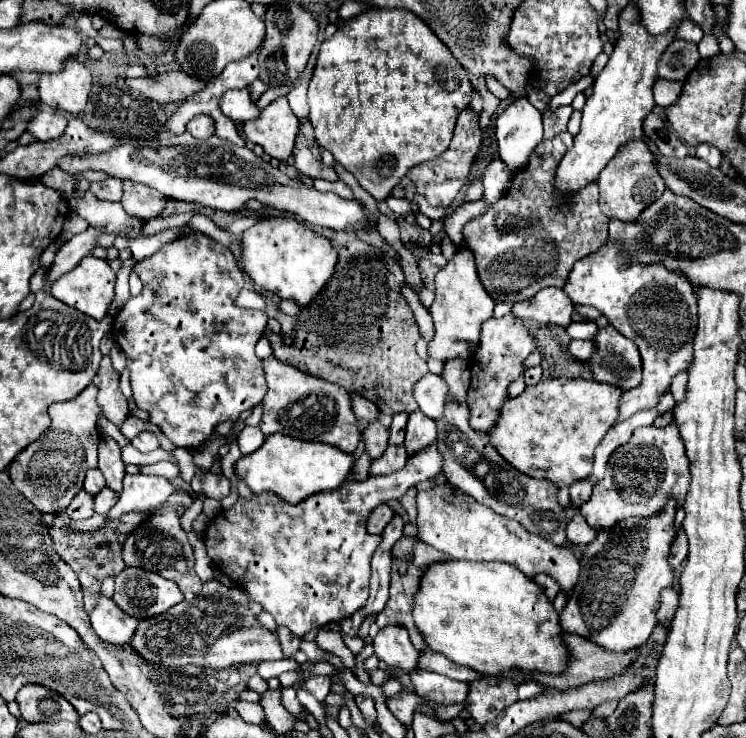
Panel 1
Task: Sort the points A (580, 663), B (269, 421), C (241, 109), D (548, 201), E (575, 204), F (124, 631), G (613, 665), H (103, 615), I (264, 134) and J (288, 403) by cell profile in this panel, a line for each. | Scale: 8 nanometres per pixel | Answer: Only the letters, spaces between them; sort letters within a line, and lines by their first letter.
A G
B J
C
D E
F H
I

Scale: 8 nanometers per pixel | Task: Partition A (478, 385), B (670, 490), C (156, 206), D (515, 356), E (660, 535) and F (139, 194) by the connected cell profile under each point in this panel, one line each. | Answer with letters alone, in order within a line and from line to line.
A D
B
C F
E

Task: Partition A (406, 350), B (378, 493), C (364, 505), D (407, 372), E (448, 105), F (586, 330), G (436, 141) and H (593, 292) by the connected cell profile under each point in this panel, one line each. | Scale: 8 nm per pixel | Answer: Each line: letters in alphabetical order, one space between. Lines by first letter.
A D
B C
E G
F
H

